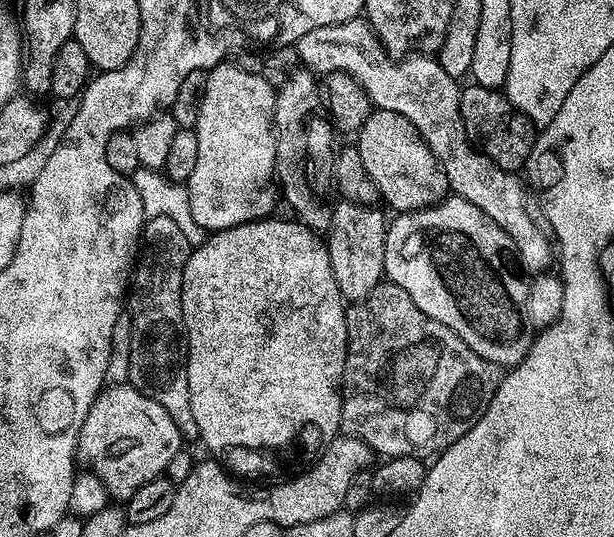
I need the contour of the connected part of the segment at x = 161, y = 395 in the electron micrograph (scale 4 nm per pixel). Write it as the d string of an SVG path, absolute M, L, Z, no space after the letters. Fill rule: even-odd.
M151 217L145 222L144 229L141 230L141 243L137 250L137 259L131 274L131 280L127 290L127 314L130 319L130 367L128 384L134 385L135 388L143 395L147 395L147 399L155 399L155 403L159 403L159 407L163 407L163 411L167 411L167 415L171 415L171 419L175 423L175 427L181 432L182 438L186 442L196 442L199 438L199 427L195 427L195 415L191 415L191 391L187 387L187 358L189 358L189 339L185 335L185 316L183 315L183 303L181 302L181 292L183 291L183 271L187 267L187 259L191 252L191 246L187 235L183 235L183 231L179 231L172 219L166 217Z

